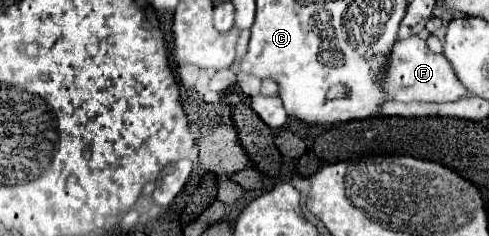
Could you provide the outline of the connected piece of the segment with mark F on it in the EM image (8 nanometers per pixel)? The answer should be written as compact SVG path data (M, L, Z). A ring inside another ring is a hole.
M419 37L397 41L389 57L389 69L383 79L383 89L395 101L425 101L425 103L453 103L469 97L469 91L459 83L451 63L445 55L433 53L427 43Z

